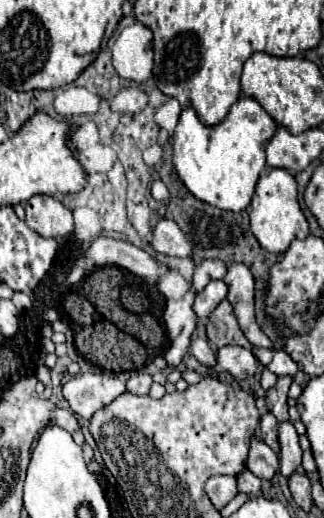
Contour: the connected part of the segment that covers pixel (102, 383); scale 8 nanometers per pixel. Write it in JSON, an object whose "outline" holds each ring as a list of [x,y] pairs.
{"outline":[[[86,372],[62,386],[64,398],[82,420],[90,420],[96,410],[104,408],[124,392],[126,386],[112,372]]]}

